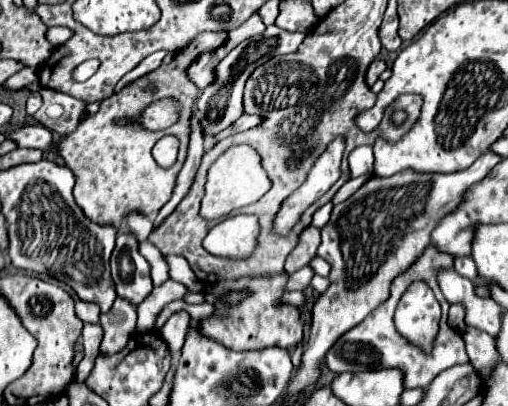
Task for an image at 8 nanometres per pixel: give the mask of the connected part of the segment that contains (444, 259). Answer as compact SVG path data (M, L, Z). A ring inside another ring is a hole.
M428 246L424 250L424 254L404 274L396 276L396 282L392 282L390 298L382 306L378 306L368 318L364 318L364 322L360 322L360 326L354 326L348 334L342 334L340 342L336 342L336 346L332 346L332 350L328 350L328 354L326 354L326 366L334 374L362 372L362 370L382 370L382 368L400 368L400 370L404 370L404 386L406 388L428 388L432 384L432 380L440 372L444 372L446 368L454 366L454 364L468 362L468 354L466 354L466 348L464 348L462 334L456 332L456 330L450 330L450 326L446 324L446 316L448 316L450 304L442 296L440 286L436 286L436 270L450 268L452 264L454 264L452 256L442 254L442 252L434 250L432 246ZM416 280L428 282L428 286L432 288L432 291L436 294L436 298L438 298L438 302L440 302L440 306L442 306L440 330L438 330L438 336L434 338L432 354L422 354L422 348L416 348L414 344L410 344L408 340L404 340L396 332L396 326L394 326L394 320L392 320L396 304L400 302L400 296L410 286L410 282L416 282Z

